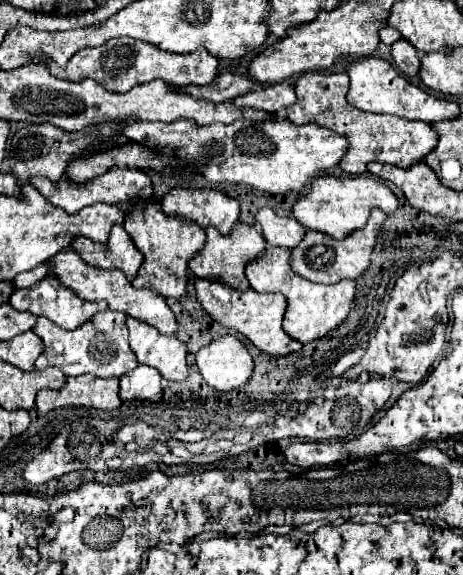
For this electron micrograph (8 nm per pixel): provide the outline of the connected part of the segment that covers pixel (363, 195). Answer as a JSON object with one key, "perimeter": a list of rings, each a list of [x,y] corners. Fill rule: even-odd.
{"perimeter":[[[318,176],[312,182],[310,194],[300,198],[294,204],[294,218],[308,230],[324,232],[336,240],[344,240],[352,232],[364,228],[372,208],[380,208],[386,214],[392,214],[398,208],[398,198],[394,192],[374,178],[358,176],[358,178],[334,178],[334,176]]]}

